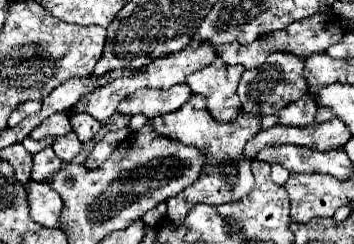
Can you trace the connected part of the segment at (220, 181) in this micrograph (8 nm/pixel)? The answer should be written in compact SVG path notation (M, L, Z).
M190 96L190 100L178 108L176 112L158 116L152 120L152 126L158 134L164 134L168 138L180 140L184 144L200 148L208 156L208 164L204 166L200 178L190 184L184 192L176 194L172 200L168 200L168 222L172 226L180 226L186 218L186 214L196 206L196 204L210 204L210 206L220 206L226 202L238 202L244 196L248 196L254 188L254 176L250 170L250 160L244 160L244 144L260 132L260 116L244 116L240 114L234 122L216 122L212 116L208 116L204 96Z

